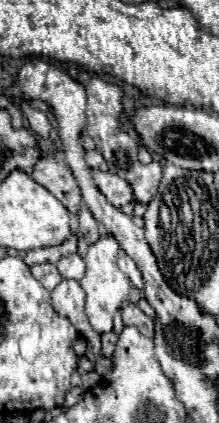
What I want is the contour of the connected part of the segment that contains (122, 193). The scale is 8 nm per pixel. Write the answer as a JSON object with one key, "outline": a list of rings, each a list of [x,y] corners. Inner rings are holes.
{"outline":[[[94,171],[94,181],[96,181],[98,189],[106,195],[106,199],[108,199],[114,207],[124,207],[124,205],[128,205],[128,203],[134,201],[134,197],[132,197],[132,187],[128,185],[128,181],[124,181],[124,179],[118,177],[116,173]]]}

